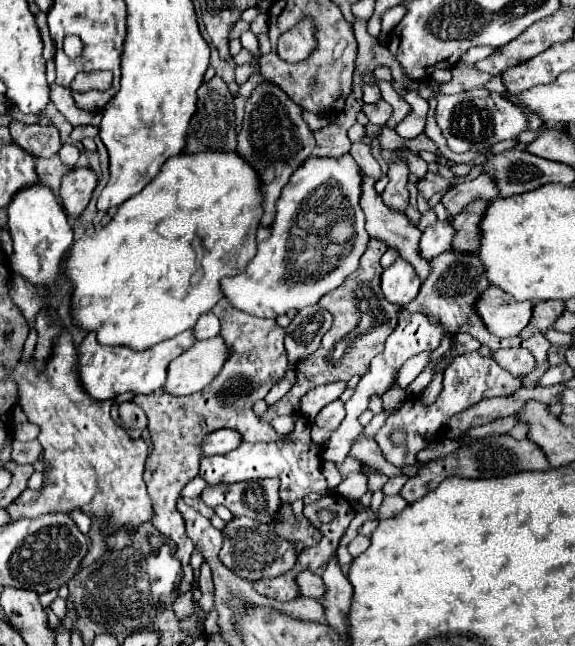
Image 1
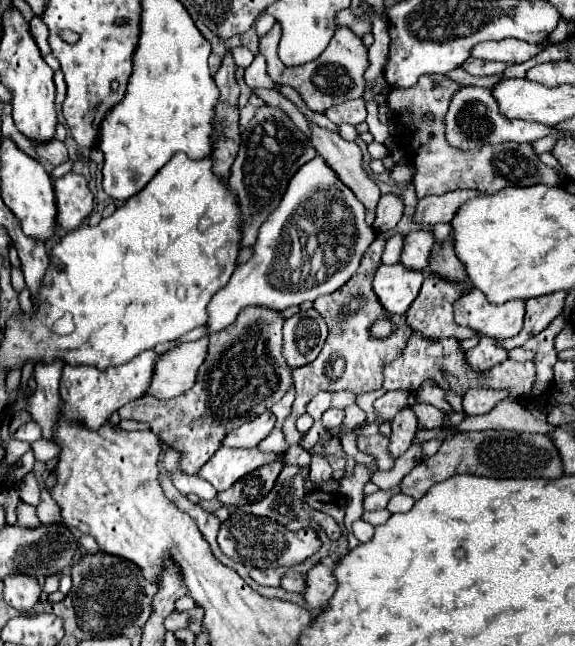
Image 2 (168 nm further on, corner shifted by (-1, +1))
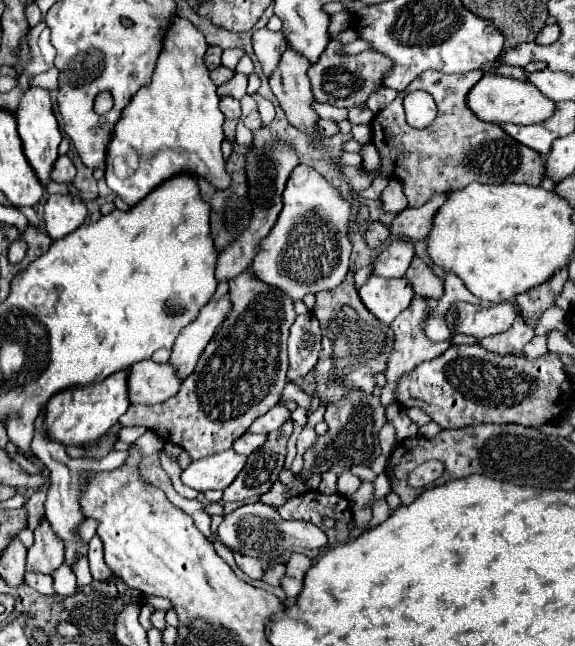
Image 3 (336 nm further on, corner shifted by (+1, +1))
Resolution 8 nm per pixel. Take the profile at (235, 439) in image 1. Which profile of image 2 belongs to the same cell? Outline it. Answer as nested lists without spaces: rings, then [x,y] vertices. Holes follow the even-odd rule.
[[[265,411],[259,417],[255,417],[253,421],[249,421],[247,427],[239,427],[239,429],[231,431],[223,439],[223,445],[225,447],[243,447],[243,449],[257,447],[257,443],[263,437],[267,437],[273,427],[275,427],[275,415],[271,411]]]

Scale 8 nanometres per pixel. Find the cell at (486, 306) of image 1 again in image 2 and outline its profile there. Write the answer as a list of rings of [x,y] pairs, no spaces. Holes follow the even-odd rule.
[[[471,289],[467,295],[459,297],[453,303],[455,323],[471,327],[487,337],[509,339],[523,329],[525,319],[525,301],[507,301],[503,305],[493,305],[487,301],[485,293]]]

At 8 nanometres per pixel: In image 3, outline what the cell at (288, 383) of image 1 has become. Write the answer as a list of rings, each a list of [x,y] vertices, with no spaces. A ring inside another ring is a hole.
[[[287,421],[281,429],[267,435],[265,445],[261,445],[247,457],[243,471],[225,489],[223,501],[243,501],[259,497],[271,489],[271,485],[279,477],[279,471],[283,469],[283,461],[287,455],[287,439],[291,431],[293,423]]]

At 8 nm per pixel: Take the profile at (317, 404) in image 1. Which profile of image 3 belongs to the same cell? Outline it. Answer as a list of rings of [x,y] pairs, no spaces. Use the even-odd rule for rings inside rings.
[[[287,383],[287,385],[285,385],[279,403],[287,403],[287,401],[295,401],[295,403],[297,403],[299,407],[303,407],[303,409],[307,409],[307,407],[311,405],[311,397],[309,397],[297,383]]]

